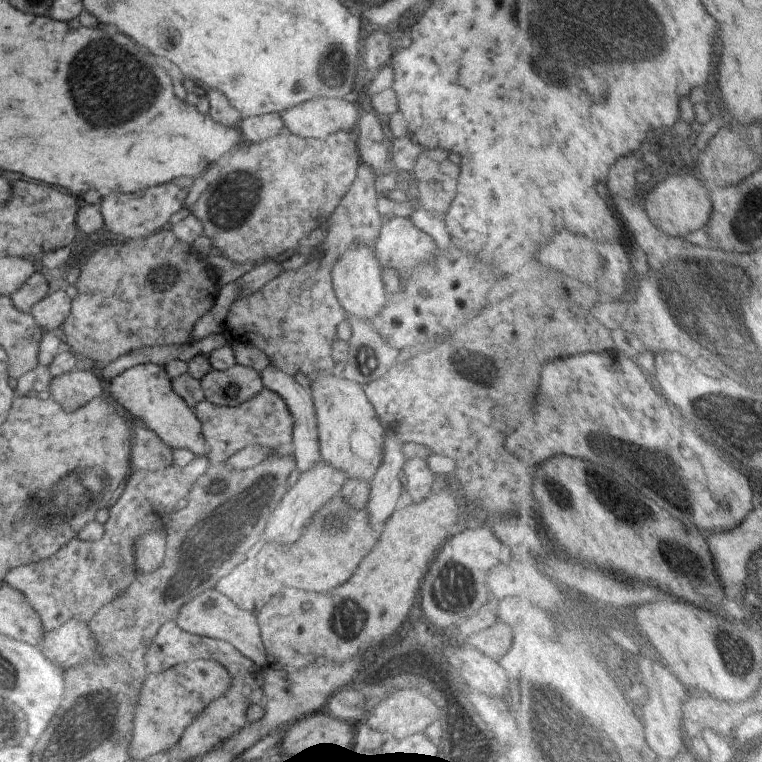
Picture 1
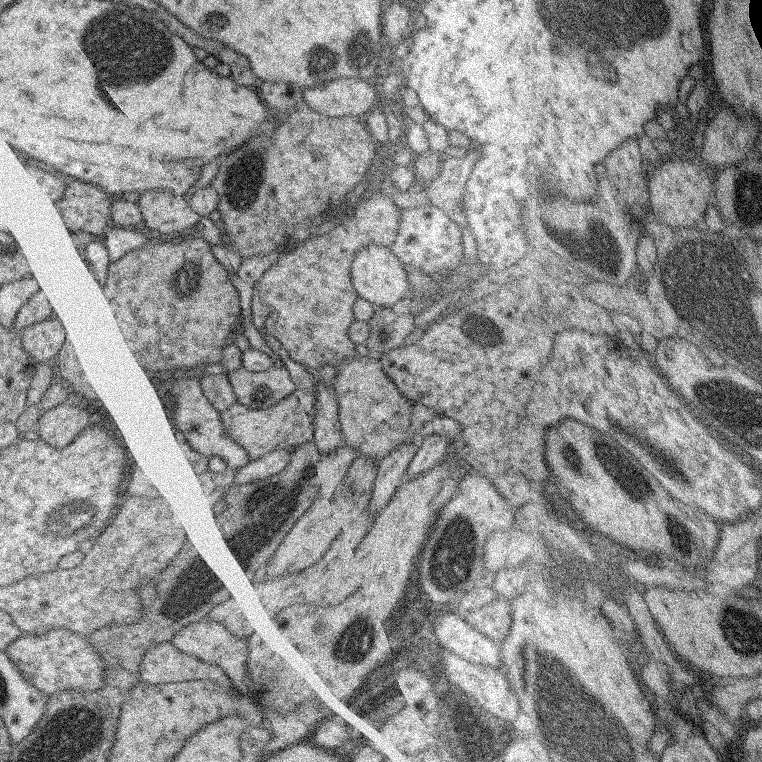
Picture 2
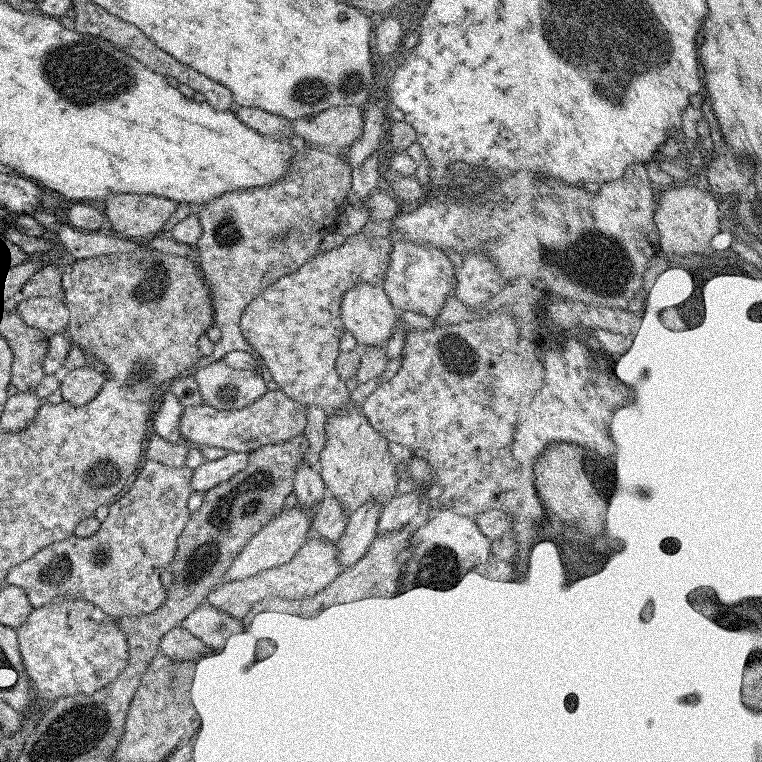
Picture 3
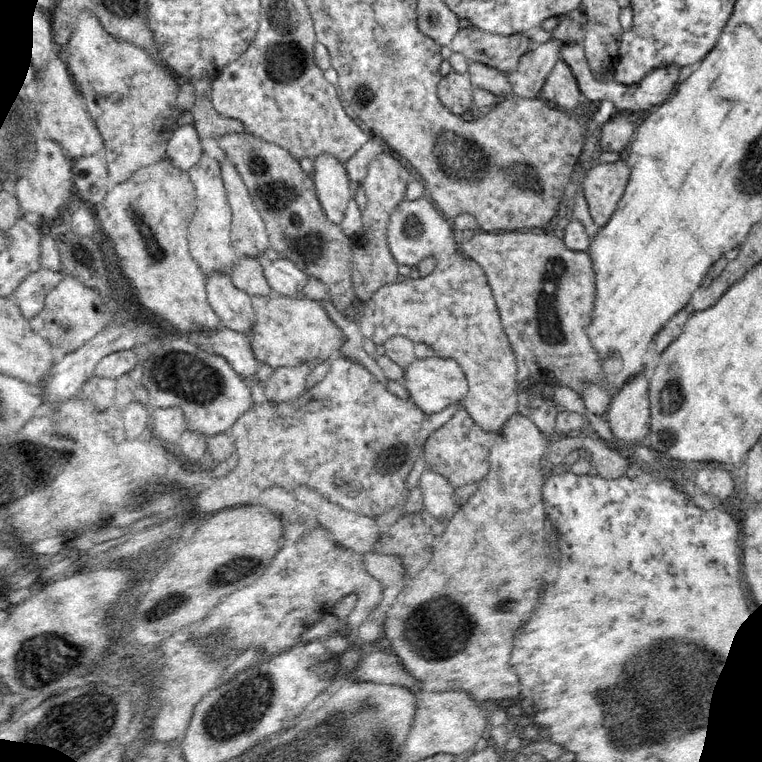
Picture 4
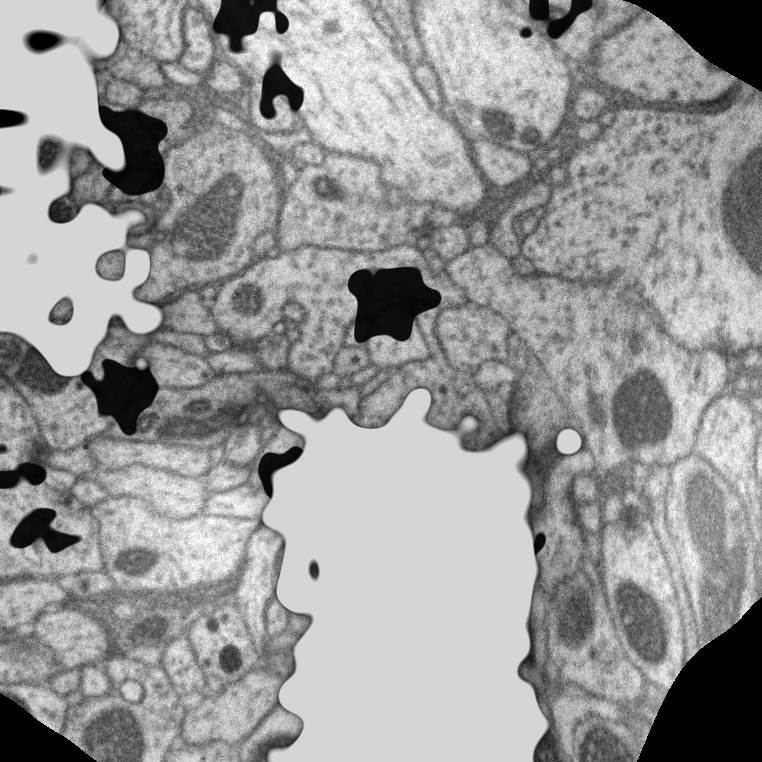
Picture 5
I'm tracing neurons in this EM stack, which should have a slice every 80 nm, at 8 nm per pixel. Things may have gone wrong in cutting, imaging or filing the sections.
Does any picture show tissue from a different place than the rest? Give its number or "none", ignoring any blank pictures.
none

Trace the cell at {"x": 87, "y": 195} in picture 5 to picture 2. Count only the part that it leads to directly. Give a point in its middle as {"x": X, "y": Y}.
{"x": 13, "y": 373}

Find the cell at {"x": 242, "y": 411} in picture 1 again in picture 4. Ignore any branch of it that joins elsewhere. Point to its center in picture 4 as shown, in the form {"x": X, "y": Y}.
{"x": 385, "y": 179}

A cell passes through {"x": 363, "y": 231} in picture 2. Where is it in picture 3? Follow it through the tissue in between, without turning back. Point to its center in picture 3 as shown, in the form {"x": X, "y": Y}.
{"x": 294, "y": 327}

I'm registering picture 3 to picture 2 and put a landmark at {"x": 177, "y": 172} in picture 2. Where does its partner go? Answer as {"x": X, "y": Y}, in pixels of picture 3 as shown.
{"x": 158, "y": 202}

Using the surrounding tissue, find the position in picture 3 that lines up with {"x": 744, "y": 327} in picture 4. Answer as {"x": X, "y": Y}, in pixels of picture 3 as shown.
{"x": 235, "y": 44}

